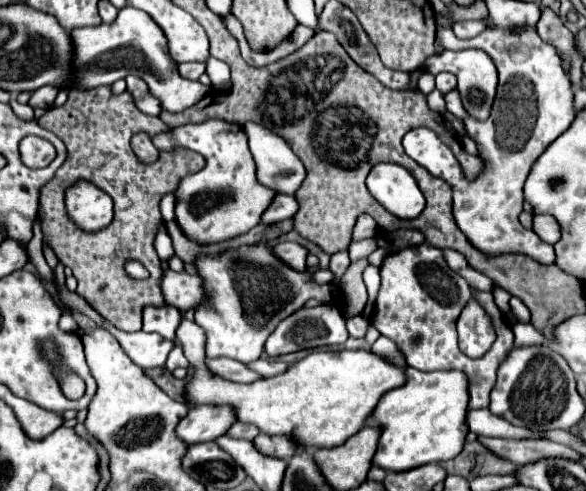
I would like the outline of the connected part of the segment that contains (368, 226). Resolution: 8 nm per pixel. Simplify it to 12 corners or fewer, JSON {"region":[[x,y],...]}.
{"region":[[360,215],[352,239],[376,235],[376,223],[370,215]]}

